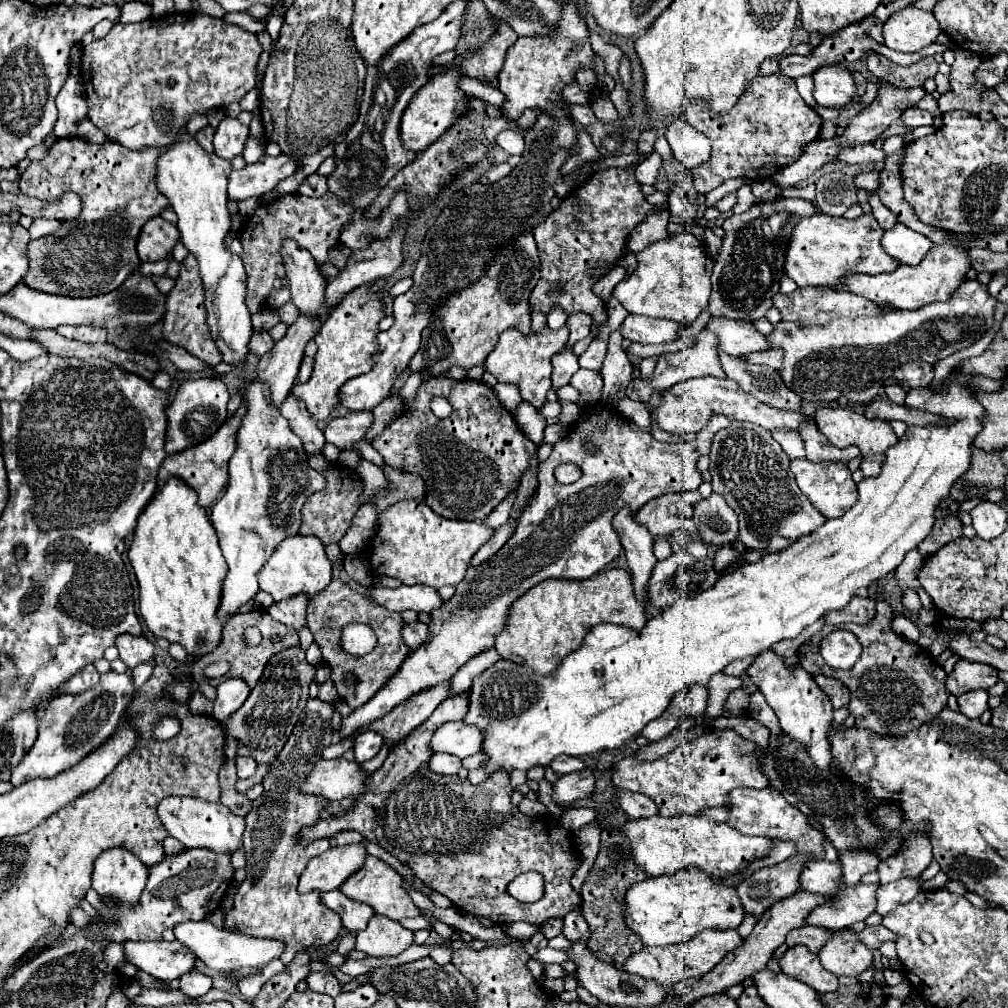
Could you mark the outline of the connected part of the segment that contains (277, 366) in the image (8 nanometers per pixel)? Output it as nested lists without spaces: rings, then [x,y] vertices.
[[[300,315],[286,331],[286,335],[274,343],[274,347],[264,353],[260,357],[260,363],[258,363],[258,371],[256,371],[256,379],[258,381],[266,381],[270,385],[270,393],[272,393],[272,401],[276,407],[280,407],[280,403],[286,399],[286,395],[290,393],[290,389],[294,387],[296,383],[296,377],[298,377],[298,369],[300,369],[300,363],[302,363],[302,357],[304,357],[304,349],[308,345],[308,341],[312,341],[316,337],[316,333],[320,331],[324,319],[320,317],[308,317],[308,315]]]

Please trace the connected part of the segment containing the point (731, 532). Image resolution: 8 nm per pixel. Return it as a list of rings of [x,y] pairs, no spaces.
[[[712,493],[708,499],[700,499],[694,505],[692,519],[706,545],[722,547],[724,543],[738,539],[738,517],[718,493]]]

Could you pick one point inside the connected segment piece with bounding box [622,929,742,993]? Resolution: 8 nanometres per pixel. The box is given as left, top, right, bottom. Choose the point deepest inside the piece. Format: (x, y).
(672, 964)

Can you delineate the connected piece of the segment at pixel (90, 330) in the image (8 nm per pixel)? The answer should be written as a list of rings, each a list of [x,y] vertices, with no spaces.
[[[80,325],[80,327],[58,327],[56,329],[62,337],[66,339],[76,339],[84,343],[105,343],[107,342],[107,331],[102,327],[92,327],[92,325]]]

